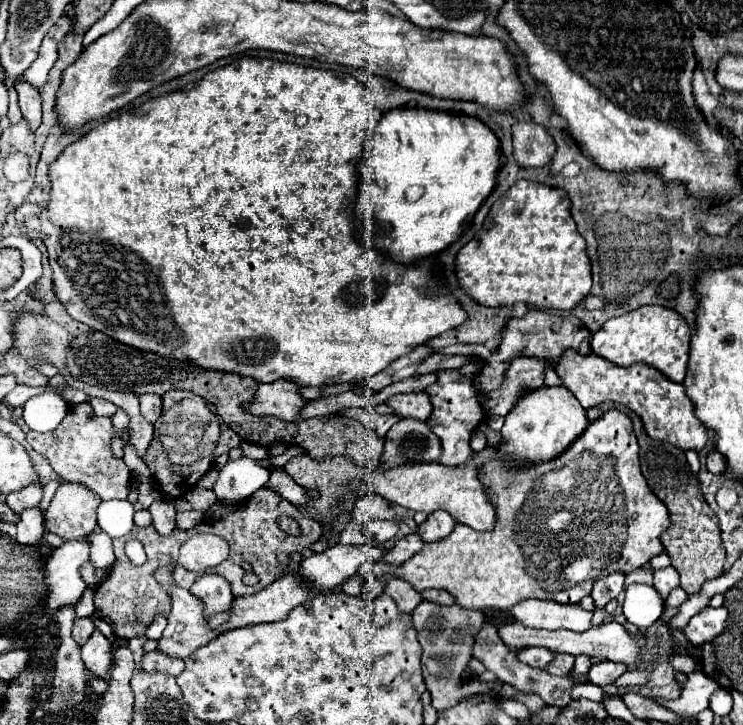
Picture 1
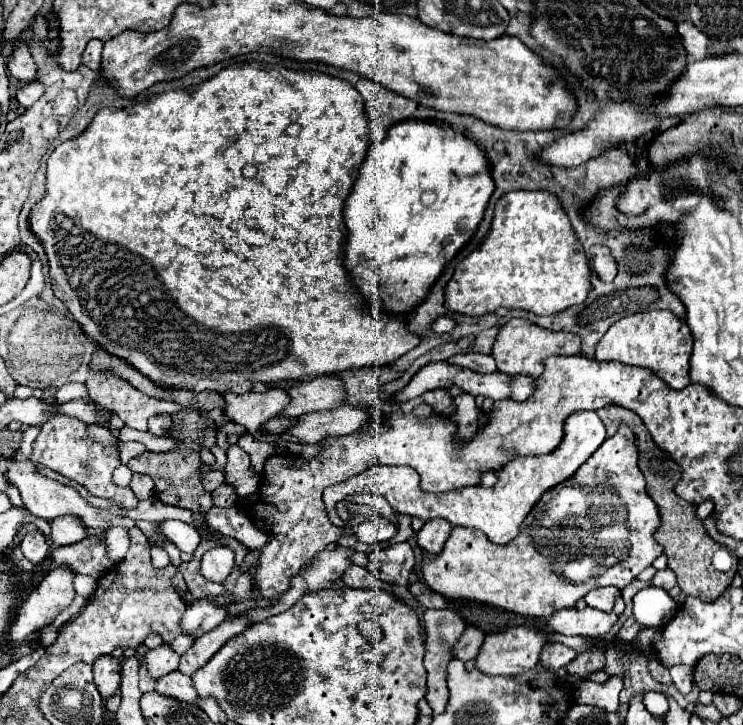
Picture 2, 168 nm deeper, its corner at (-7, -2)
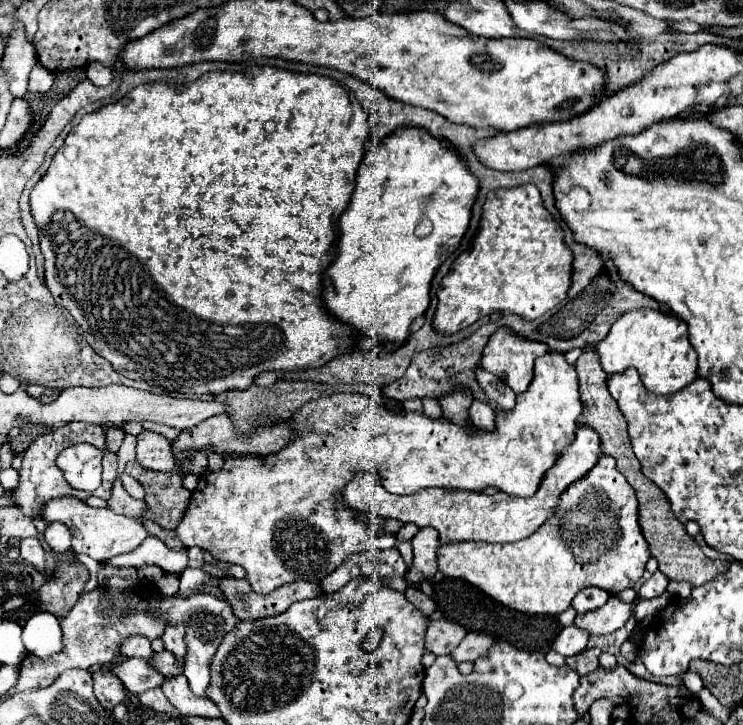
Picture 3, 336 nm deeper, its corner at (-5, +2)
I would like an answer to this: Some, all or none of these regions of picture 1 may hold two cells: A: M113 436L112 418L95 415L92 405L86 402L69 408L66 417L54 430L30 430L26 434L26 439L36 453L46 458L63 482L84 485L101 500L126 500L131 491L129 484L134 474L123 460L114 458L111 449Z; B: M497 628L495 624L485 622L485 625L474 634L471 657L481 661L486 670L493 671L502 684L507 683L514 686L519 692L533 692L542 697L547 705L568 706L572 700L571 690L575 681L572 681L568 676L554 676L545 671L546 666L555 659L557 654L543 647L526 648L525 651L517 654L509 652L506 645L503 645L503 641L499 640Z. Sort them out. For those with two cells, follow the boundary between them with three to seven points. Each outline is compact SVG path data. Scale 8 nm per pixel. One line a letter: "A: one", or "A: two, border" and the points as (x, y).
A: one
B: two, border (516, 654), (522, 662), (544, 670)

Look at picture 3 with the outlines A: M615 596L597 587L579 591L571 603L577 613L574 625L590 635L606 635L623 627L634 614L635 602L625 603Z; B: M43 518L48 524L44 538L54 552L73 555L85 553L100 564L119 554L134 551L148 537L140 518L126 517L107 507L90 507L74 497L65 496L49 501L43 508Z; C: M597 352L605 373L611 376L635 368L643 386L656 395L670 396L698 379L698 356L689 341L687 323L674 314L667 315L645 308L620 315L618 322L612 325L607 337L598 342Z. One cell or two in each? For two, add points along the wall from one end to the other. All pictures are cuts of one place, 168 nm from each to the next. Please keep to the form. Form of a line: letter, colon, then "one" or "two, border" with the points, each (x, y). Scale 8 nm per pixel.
A: two, border (610, 595), (604, 603), (595, 609), (576, 615)
B: two, border (48, 524), (57, 521), (62, 522), (68, 528), (72, 535), (71, 552)
C: one

